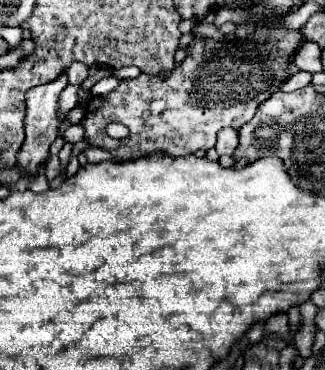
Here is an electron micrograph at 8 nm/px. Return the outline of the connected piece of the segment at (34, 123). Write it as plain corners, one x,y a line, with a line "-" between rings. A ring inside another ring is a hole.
62,72
56,80
44,84
44,86
34,86
26,92
26,118
24,118
24,126
26,126
26,140
18,152
18,166
26,172
26,174
36,174
36,168
40,162
48,160
48,148
50,144
56,140
58,136
58,100
62,90
68,86
68,76
66,72

